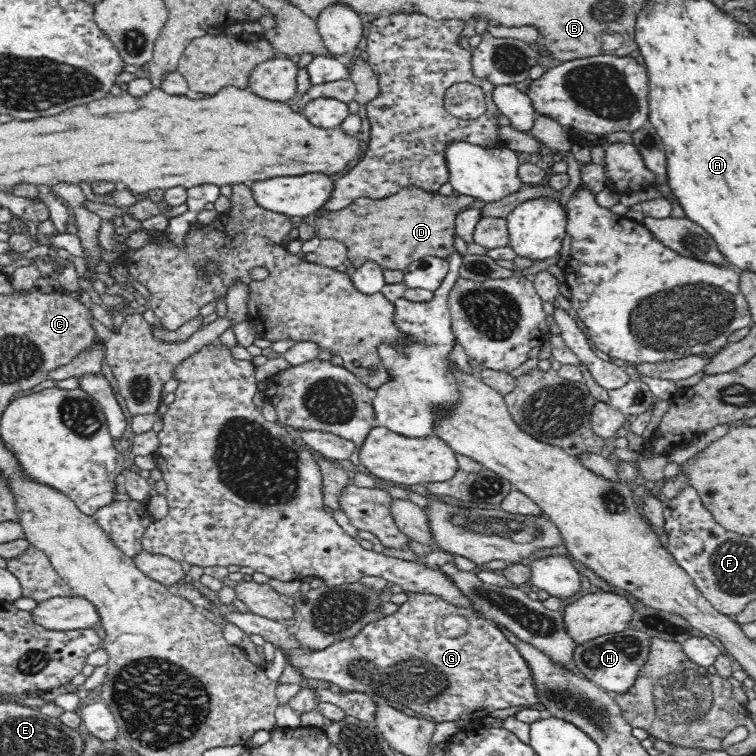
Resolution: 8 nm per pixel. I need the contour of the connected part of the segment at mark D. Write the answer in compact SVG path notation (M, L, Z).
M409 185L384 199L358 198L340 211L330 211L328 216L316 218L314 225L321 239L334 239L346 245L347 258L355 268L372 260L383 270L403 271L422 256L446 259L454 252L455 219L468 205L480 205L480 200L467 195L443 196Z

